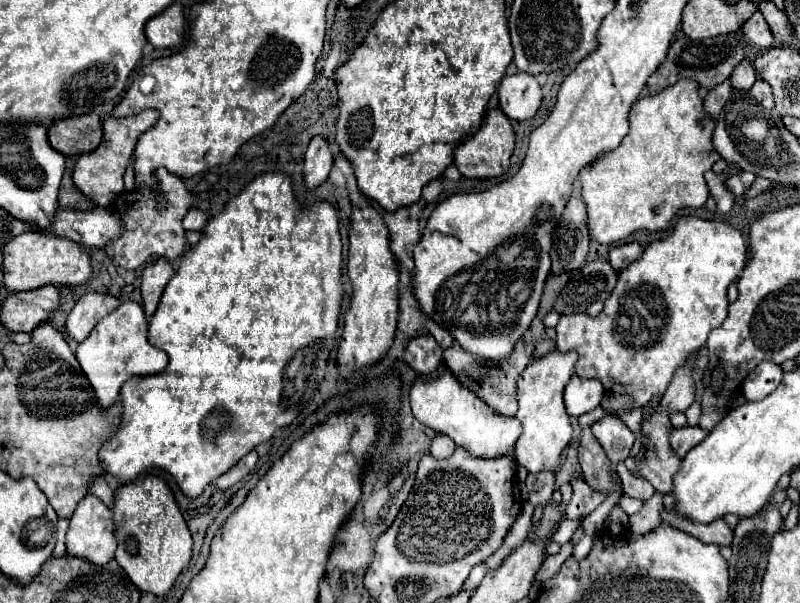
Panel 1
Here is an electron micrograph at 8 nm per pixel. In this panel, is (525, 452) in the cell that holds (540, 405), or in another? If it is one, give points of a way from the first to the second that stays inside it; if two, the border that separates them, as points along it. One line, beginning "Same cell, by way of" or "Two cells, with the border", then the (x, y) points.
Same cell, by way of (541, 430)

